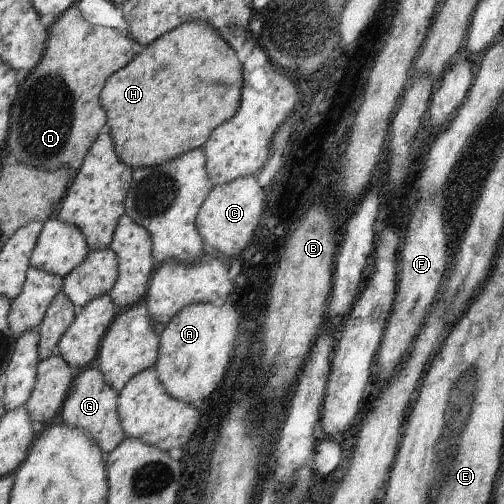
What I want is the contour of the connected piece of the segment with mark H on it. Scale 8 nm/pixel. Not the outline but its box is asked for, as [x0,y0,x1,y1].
[102,21,241,170]

